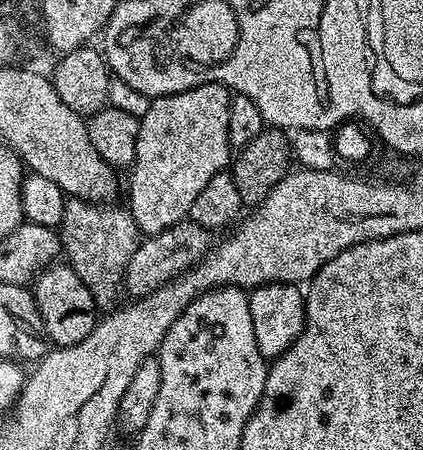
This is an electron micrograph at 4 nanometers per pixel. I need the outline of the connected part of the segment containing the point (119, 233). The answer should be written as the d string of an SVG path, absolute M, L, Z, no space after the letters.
M69 198L65 202L64 216L58 228L60 245L68 266L74 269L74 273L78 273L78 277L82 277L82 285L90 289L100 309L117 306L116 298L122 295L124 274L130 265L130 257L134 257L142 241L142 233L132 212L127 206L116 206Z

